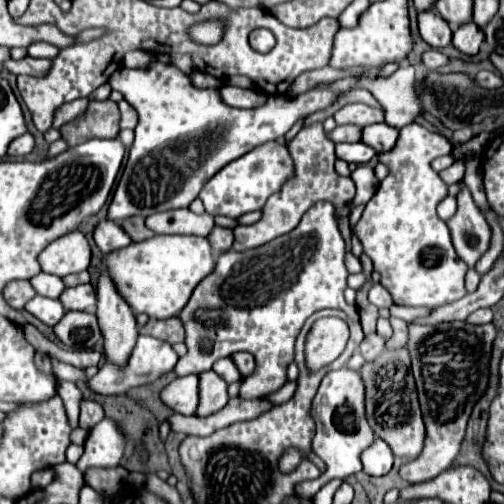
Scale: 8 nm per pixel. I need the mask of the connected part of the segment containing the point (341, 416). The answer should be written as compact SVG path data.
M349 367L329 371L323 377L321 387L313 401L313 417L315 417L315 425L317 425L317 433L313 437L313 451L315 451L315 455L319 455L325 461L327 471L317 479L302 482L295 487L298 496L308 499L313 498L321 487L329 482L329 479L333 479L333 477L345 479L349 475L363 471L361 453L377 439L375 431L371 431L371 425L367 423L367 417L365 417L363 379L361 379L359 371L353 371Z

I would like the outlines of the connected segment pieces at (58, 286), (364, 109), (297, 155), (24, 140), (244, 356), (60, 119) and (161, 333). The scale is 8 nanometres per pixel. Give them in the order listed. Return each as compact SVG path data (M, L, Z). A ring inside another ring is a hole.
M39 273L31 279L31 285L35 287L37 295L43 295L43 297L51 297L51 299L59 299L61 293L65 291L65 283L61 277L55 277L55 275L49 275L49 273Z
M353 105L353 109L339 109L335 113L335 121L337 125L373 125L373 123L381 123L383 121L383 111L369 107L369 105Z
M321 123L305 125L295 135L295 139L289 143L289 153L291 153L291 159L295 165L293 177L287 179L287 183L281 187L281 191L277 191L275 195L271 195L267 199L261 221L257 221L253 225L237 225L233 229L233 233L235 233L233 249L235 251L249 251L249 249L261 247L261 245L293 231L293 227L299 225L303 213L317 201L331 201L337 207L339 215L349 215L349 203L355 195L355 183L351 181L351 177L341 177L335 173L335 169L333 169L335 143L331 143L331 139L325 135L323 125Z
M25 133L25 135L21 135L19 139L15 139L11 145L9 145L9 155L11 157L23 157L23 155L29 155L31 151L33 151L33 147L35 147L35 139L33 139L33 135L31 133Z
M233 353L231 359L235 361L235 365L243 377L247 377L255 371L255 357L251 353Z
M75 99L71 103L67 103L65 107L59 107L59 111L55 111L55 119L53 119L53 127L59 129L65 123L71 123L73 119L77 119L79 115L83 115L87 111L89 99Z
M169 317L169 319L149 319L139 333L143 335L151 335L157 339L163 339L167 343L181 343L185 339L185 331L183 331L183 321L179 317Z

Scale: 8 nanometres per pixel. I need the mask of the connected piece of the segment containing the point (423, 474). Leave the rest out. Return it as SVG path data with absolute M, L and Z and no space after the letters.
M447 321L437 325L409 325L407 349L411 355L411 371L419 391L419 403L427 425L427 441L423 453L401 467L399 475L409 483L435 479L443 473L461 451L467 421L475 403L489 387L489 363L497 329L493 323L471 325L467 321Z

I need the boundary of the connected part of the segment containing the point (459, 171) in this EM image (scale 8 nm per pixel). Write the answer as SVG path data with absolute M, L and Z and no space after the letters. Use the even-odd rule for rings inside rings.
M457 159L455 163L441 171L439 175L447 185L459 183L463 179L463 175L465 175L465 161Z

